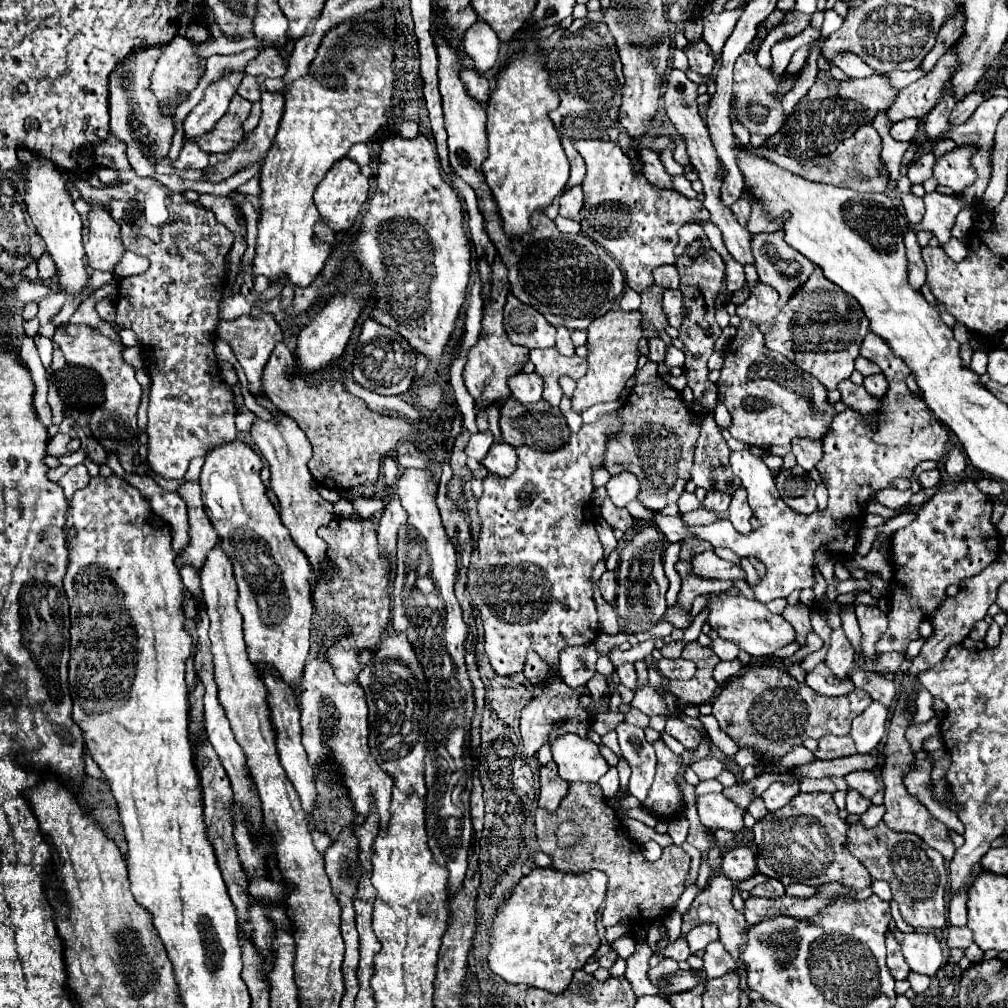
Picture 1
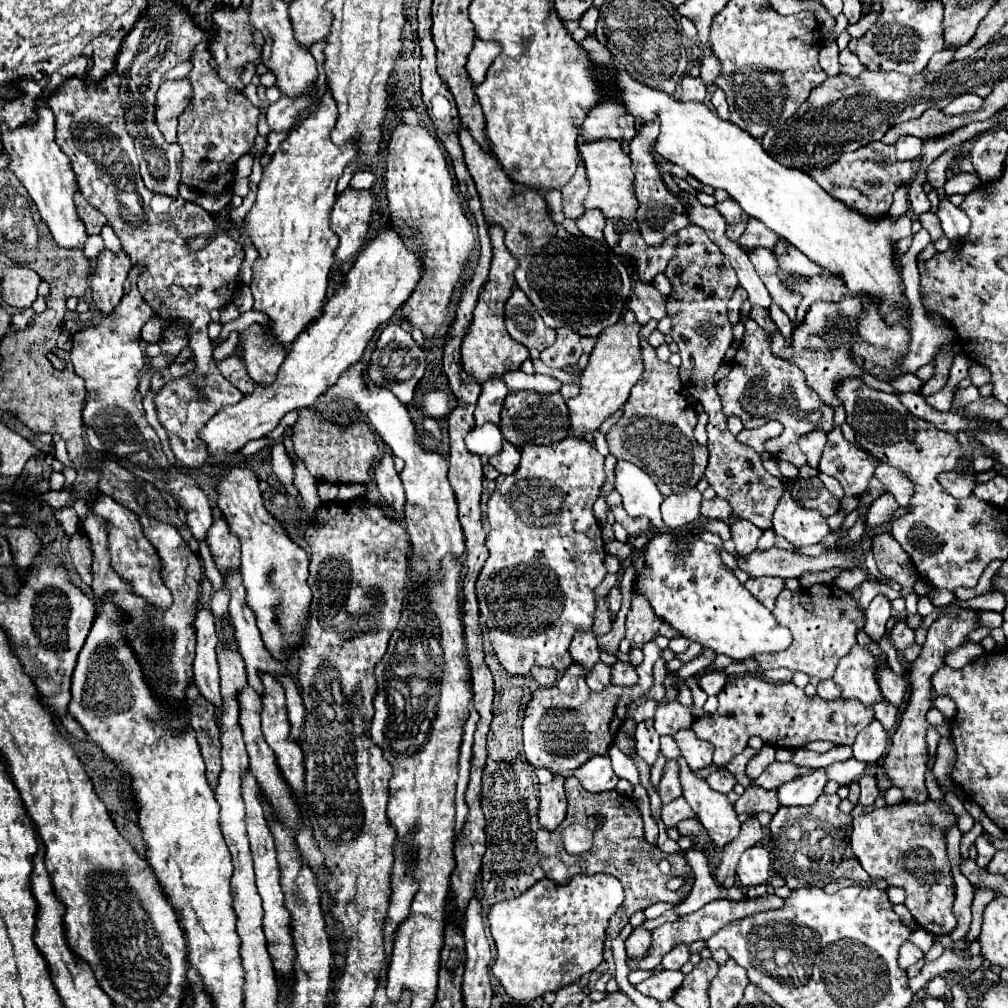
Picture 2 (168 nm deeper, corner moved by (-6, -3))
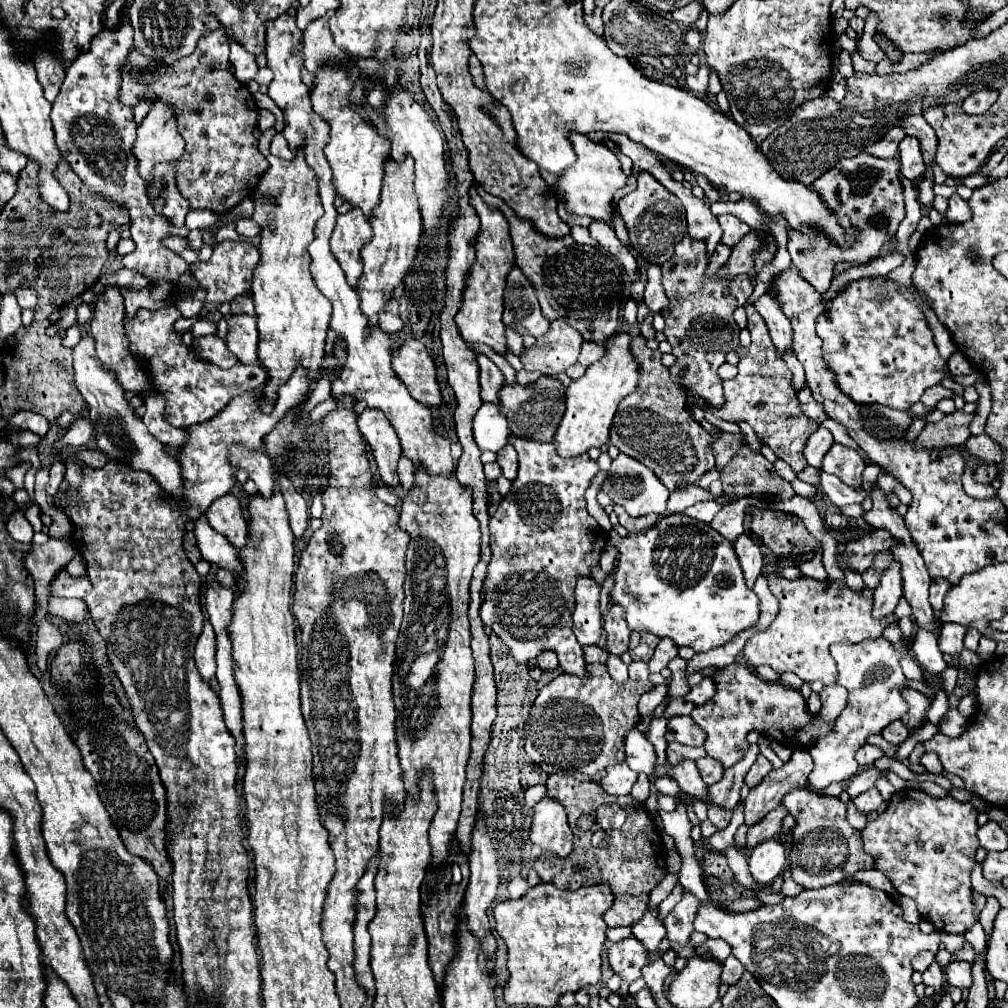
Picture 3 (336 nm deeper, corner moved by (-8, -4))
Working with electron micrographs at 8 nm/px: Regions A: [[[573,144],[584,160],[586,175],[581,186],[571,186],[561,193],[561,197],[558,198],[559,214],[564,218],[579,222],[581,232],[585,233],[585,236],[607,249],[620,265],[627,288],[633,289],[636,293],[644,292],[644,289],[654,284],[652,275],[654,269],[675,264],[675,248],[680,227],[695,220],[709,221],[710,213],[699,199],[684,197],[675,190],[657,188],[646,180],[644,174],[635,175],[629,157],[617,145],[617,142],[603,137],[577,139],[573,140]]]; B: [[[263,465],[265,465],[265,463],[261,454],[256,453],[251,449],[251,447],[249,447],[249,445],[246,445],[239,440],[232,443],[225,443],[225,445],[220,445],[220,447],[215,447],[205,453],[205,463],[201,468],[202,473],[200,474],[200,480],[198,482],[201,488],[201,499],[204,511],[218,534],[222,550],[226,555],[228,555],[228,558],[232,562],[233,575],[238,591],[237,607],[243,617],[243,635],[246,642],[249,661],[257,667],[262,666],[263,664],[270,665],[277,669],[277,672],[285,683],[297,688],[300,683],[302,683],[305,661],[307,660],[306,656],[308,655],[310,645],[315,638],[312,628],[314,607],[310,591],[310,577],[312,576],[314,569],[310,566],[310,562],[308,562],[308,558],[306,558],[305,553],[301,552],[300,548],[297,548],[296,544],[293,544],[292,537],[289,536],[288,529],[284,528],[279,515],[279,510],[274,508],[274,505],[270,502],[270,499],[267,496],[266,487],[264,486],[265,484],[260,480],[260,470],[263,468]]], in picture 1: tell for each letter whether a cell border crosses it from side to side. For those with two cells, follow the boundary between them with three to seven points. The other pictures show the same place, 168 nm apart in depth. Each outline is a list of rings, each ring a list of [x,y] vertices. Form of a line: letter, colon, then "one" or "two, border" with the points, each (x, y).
A: two, border (581, 186), (584, 204), (579, 213), (580, 221)
B: one

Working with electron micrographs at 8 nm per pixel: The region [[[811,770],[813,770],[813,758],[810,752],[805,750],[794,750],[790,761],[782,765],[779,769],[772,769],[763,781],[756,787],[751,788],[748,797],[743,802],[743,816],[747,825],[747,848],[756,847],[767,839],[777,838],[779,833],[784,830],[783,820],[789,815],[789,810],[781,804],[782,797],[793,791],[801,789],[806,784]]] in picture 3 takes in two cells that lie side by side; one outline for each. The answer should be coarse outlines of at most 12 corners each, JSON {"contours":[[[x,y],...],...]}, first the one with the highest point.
{"contours":[[[794,750],[743,802],[745,825],[764,820],[806,784],[813,758]],[[782,804],[748,829],[746,847],[753,848],[784,830],[789,810]]]}

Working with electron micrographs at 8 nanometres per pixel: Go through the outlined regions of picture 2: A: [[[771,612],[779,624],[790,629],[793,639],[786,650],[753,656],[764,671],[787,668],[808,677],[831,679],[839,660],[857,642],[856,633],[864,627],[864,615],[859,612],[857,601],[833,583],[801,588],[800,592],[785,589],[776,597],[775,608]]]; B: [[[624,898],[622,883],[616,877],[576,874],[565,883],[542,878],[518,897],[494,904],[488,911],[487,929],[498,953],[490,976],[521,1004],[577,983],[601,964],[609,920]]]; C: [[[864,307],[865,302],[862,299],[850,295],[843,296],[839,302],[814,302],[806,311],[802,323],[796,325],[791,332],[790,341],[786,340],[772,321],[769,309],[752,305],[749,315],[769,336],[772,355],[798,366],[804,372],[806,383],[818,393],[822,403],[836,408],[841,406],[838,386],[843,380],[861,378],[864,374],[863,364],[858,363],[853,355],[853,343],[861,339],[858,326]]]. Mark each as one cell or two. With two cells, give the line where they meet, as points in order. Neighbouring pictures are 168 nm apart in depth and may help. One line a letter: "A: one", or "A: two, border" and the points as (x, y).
A: one
B: one
C: one

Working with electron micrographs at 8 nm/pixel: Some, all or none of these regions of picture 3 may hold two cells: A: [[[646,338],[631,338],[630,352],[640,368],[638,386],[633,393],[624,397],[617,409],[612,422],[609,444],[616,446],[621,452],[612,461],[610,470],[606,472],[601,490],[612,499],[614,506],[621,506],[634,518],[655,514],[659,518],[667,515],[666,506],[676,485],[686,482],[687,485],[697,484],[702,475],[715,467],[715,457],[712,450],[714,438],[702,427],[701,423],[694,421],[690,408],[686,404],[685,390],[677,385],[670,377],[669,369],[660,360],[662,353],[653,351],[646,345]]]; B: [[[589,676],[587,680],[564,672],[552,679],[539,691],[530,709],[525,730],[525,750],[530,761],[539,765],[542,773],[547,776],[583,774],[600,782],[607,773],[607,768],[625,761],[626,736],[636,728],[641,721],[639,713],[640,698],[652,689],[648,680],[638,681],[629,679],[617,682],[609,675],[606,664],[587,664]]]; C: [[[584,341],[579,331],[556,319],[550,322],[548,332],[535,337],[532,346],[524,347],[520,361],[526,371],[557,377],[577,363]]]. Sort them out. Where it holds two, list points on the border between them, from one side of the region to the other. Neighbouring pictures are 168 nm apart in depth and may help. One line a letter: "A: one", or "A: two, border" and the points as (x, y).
A: two, border (620, 452), (632, 456), (645, 464), (671, 491)
B: one
C: one

